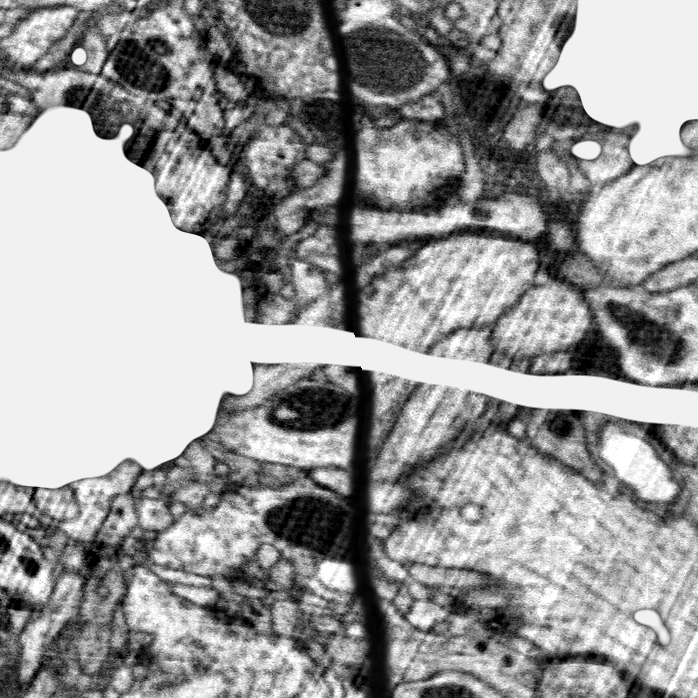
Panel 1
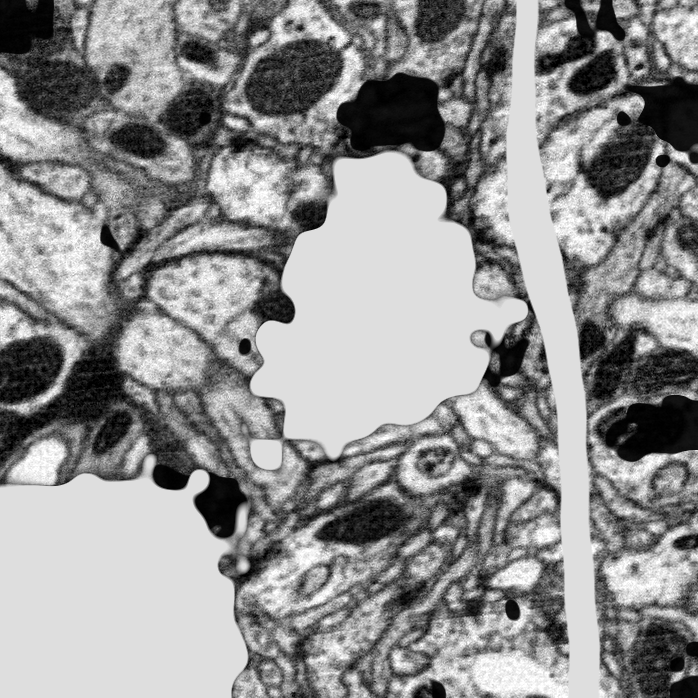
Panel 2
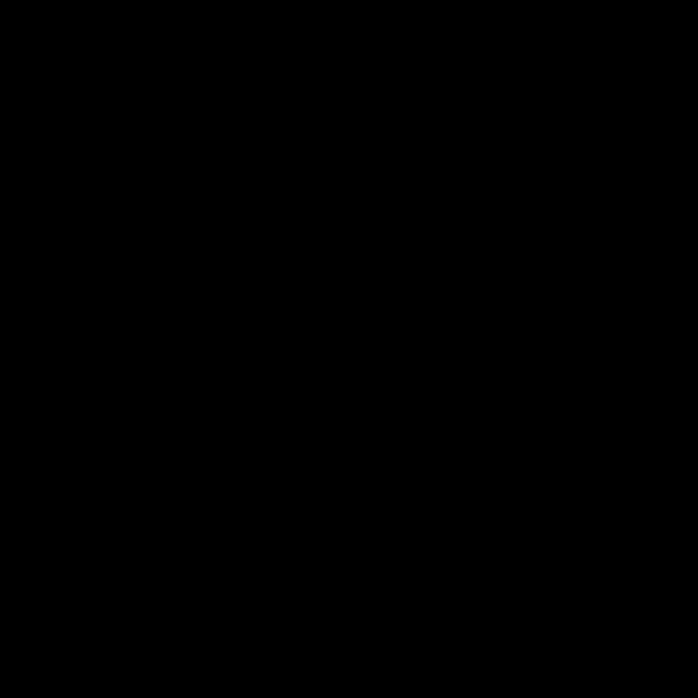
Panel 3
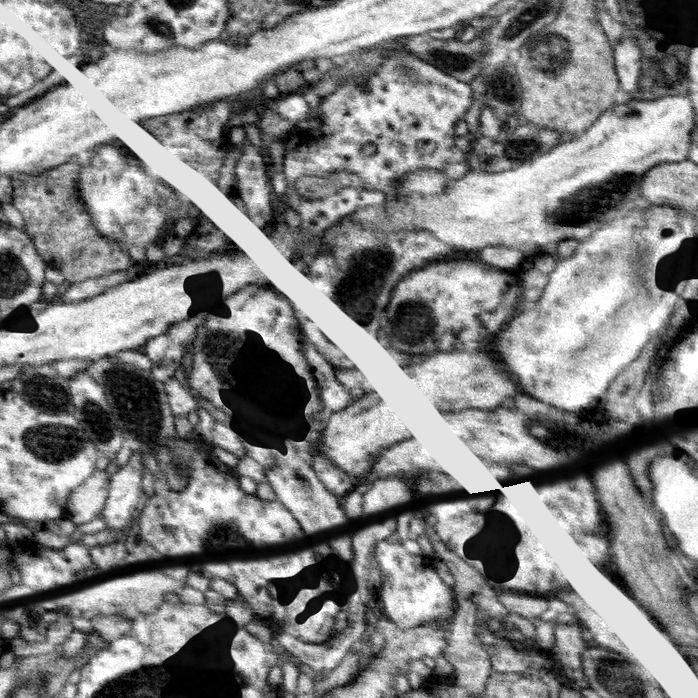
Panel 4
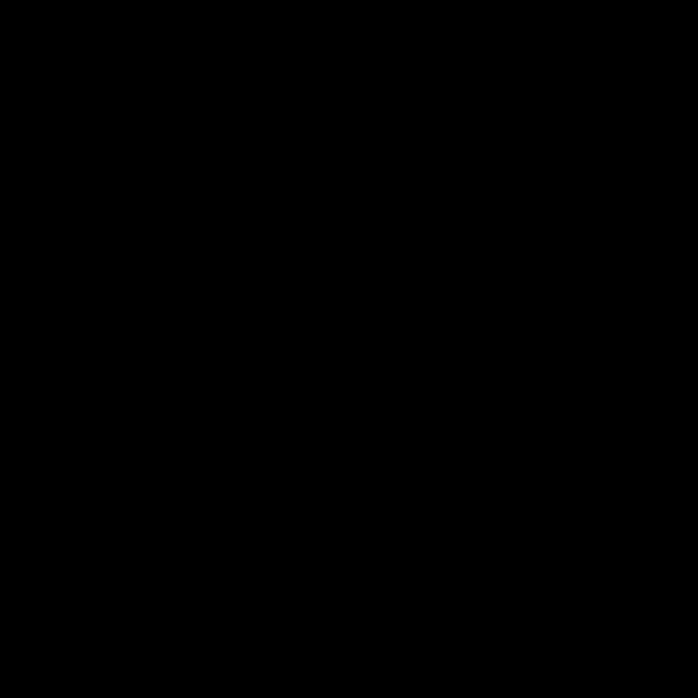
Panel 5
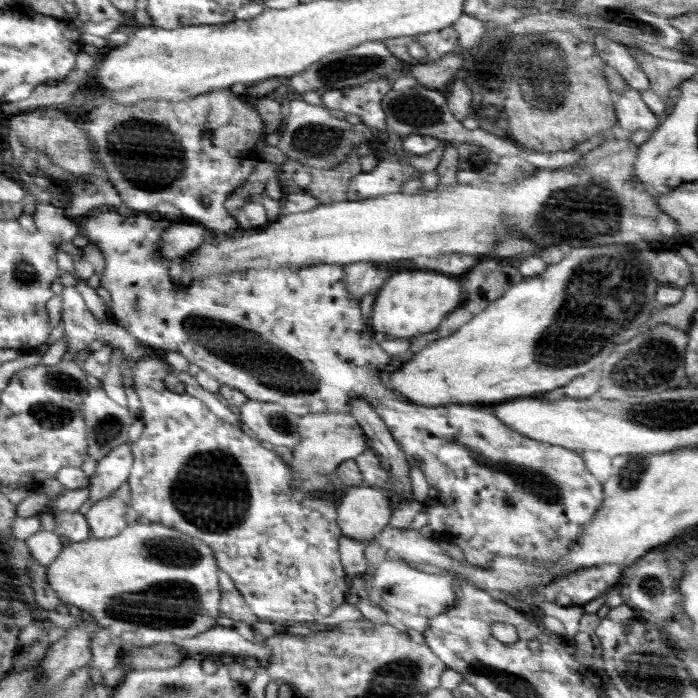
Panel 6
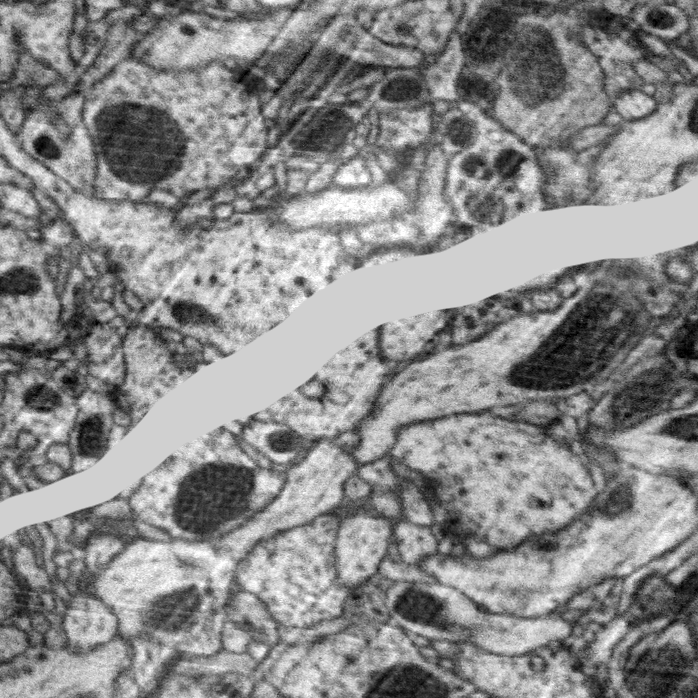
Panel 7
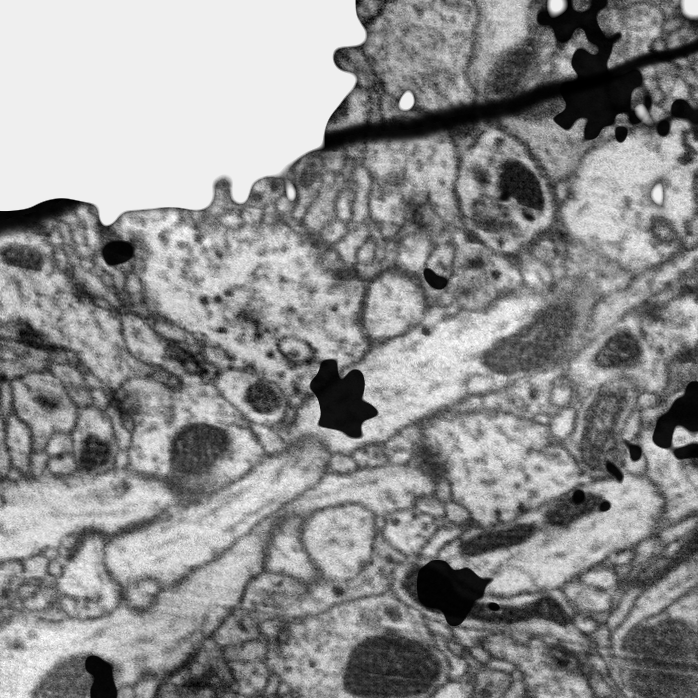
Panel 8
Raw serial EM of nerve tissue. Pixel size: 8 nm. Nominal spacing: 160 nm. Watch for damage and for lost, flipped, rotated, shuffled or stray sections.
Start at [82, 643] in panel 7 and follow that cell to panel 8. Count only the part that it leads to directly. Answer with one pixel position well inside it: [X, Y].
[85, 590]

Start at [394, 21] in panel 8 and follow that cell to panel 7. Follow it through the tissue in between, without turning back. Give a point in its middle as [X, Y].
[429, 23]

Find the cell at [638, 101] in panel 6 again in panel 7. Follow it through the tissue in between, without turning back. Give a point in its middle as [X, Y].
[633, 104]

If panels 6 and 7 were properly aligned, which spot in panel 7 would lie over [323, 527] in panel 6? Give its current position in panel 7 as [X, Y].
[330, 542]

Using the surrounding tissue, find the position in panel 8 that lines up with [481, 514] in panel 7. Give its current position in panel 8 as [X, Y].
[477, 503]

